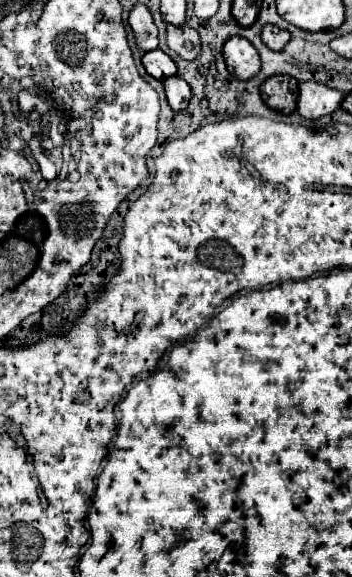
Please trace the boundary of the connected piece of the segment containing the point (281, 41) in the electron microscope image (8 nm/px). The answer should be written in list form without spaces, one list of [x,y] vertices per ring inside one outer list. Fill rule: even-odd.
[[[265,25],[261,31],[261,39],[269,49],[281,51],[287,45],[287,41],[291,39],[291,35],[289,35],[289,31],[279,29],[277,25]]]

